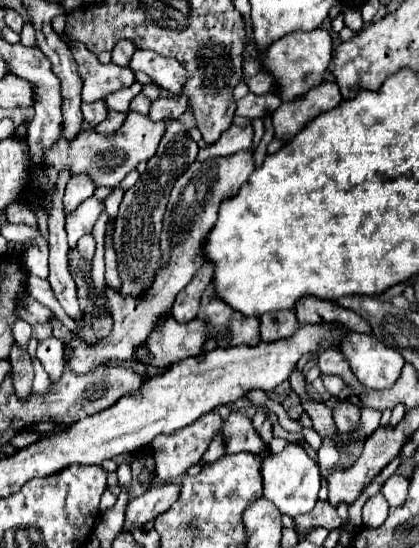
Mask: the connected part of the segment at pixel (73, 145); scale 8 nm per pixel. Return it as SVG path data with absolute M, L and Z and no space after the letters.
M128 112L124 124L110 136L98 134L96 130L80 130L80 134L74 140L66 140L64 136L60 136L42 156L42 174L46 174L46 190L40 190L38 186L30 184L26 188L26 200L34 206L40 206L46 212L46 216L50 216L52 198L56 194L56 180L62 170L68 170L72 176L86 174L90 176L94 186L118 186L120 180L128 172L132 172L140 162L146 162L154 156L164 128L164 122L152 122L148 116Z

